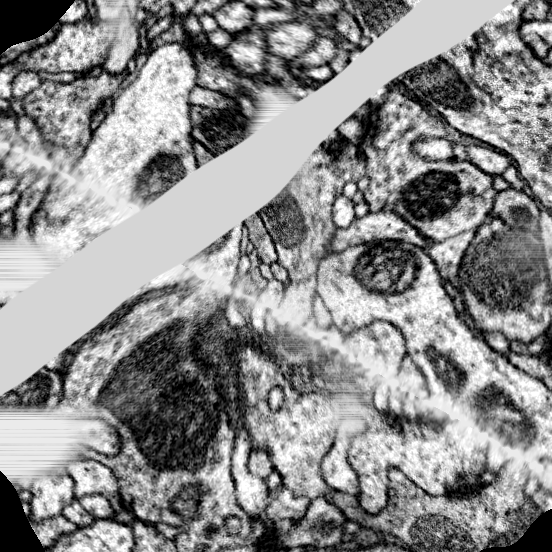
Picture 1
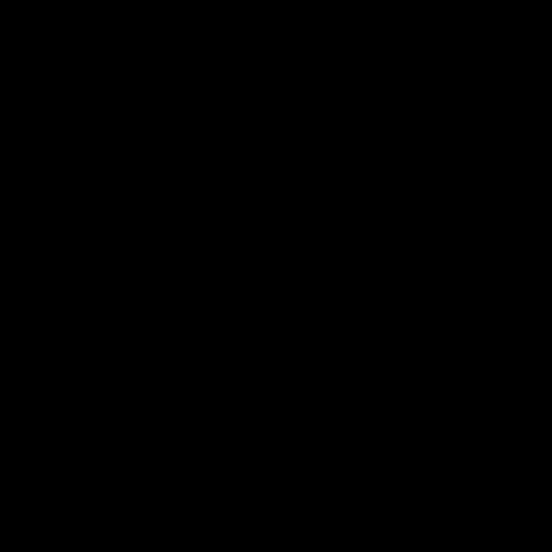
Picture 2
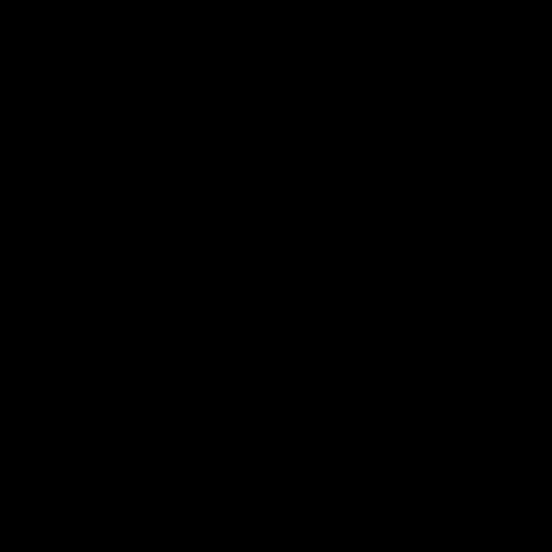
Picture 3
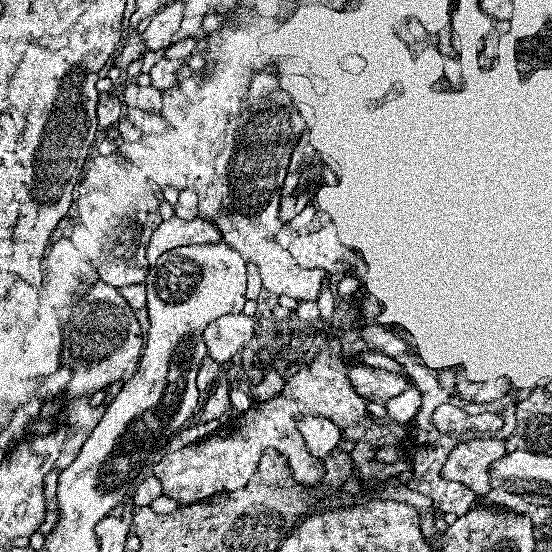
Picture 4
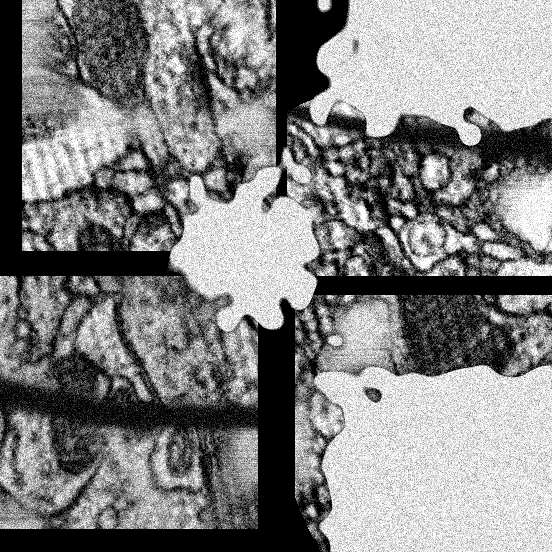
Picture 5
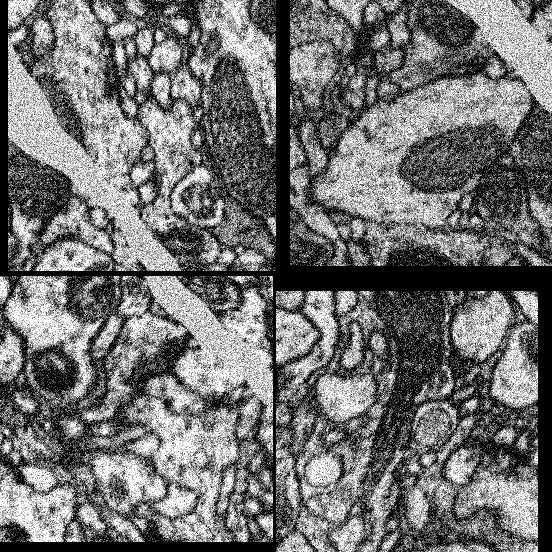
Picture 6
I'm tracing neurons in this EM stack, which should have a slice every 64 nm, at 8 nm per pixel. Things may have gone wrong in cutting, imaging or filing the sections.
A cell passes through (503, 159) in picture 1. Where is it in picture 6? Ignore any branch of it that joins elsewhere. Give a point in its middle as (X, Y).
(249, 266)

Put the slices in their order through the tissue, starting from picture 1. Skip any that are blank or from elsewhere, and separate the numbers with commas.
1, 4, 5, 6

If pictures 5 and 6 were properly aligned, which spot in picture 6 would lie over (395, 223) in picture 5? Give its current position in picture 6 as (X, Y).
(405, 462)

